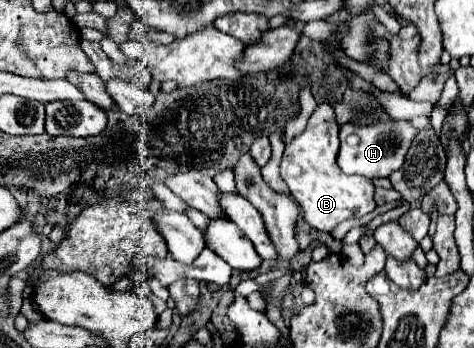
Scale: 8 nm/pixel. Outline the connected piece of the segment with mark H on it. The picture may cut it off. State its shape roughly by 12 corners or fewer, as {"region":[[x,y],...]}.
{"region":[[410,121],[344,125],[338,165],[390,177],[418,129]]}

